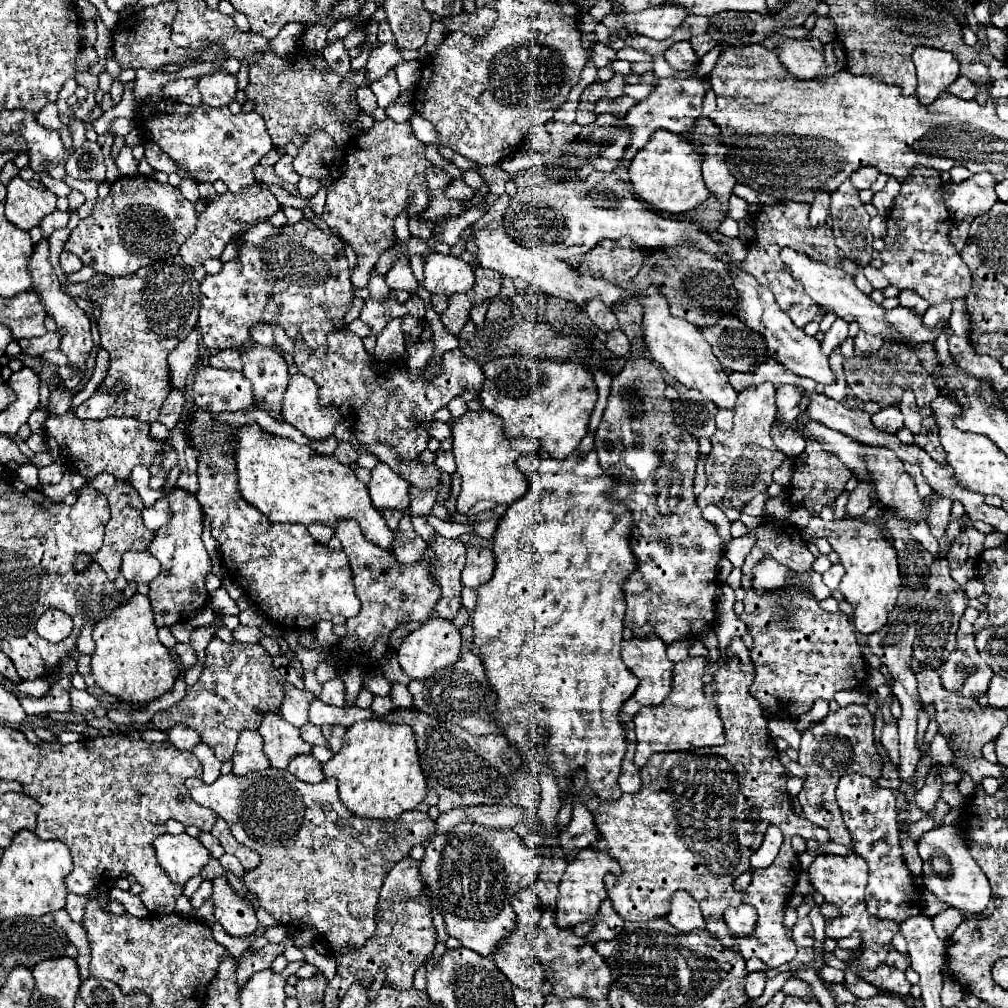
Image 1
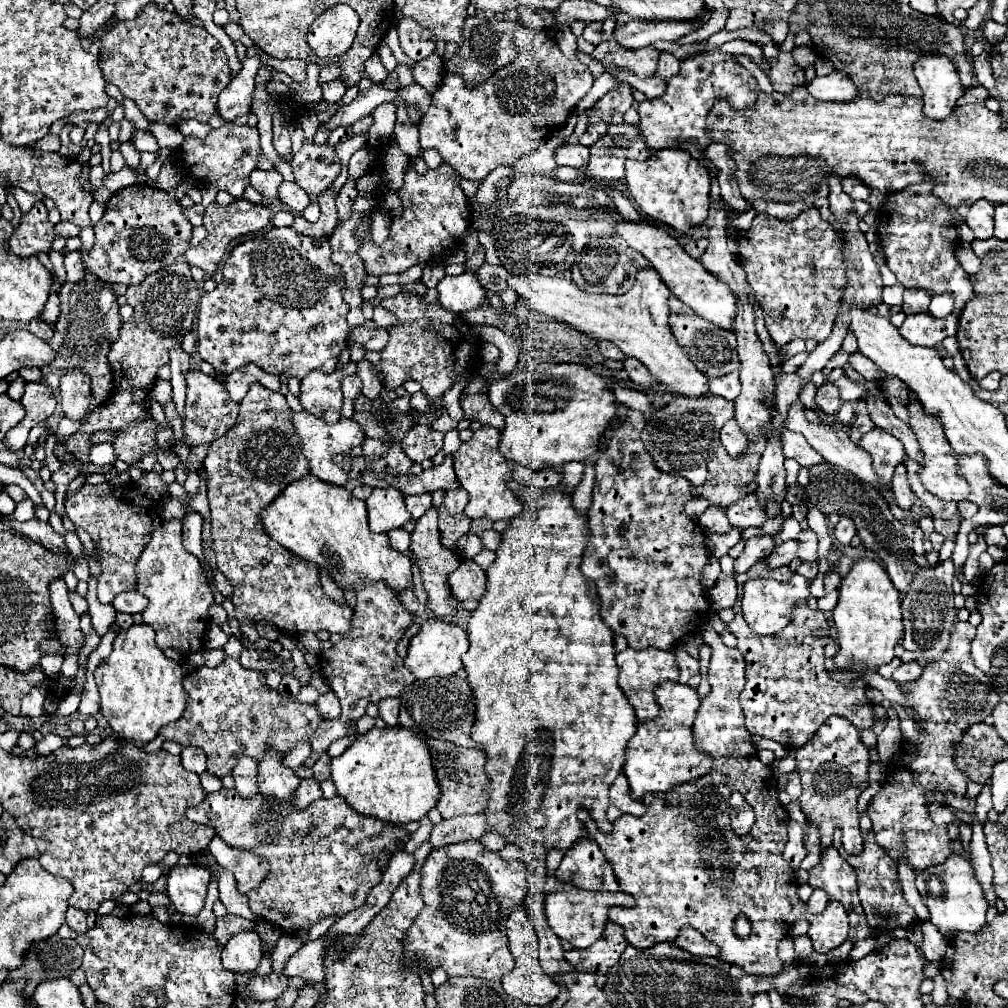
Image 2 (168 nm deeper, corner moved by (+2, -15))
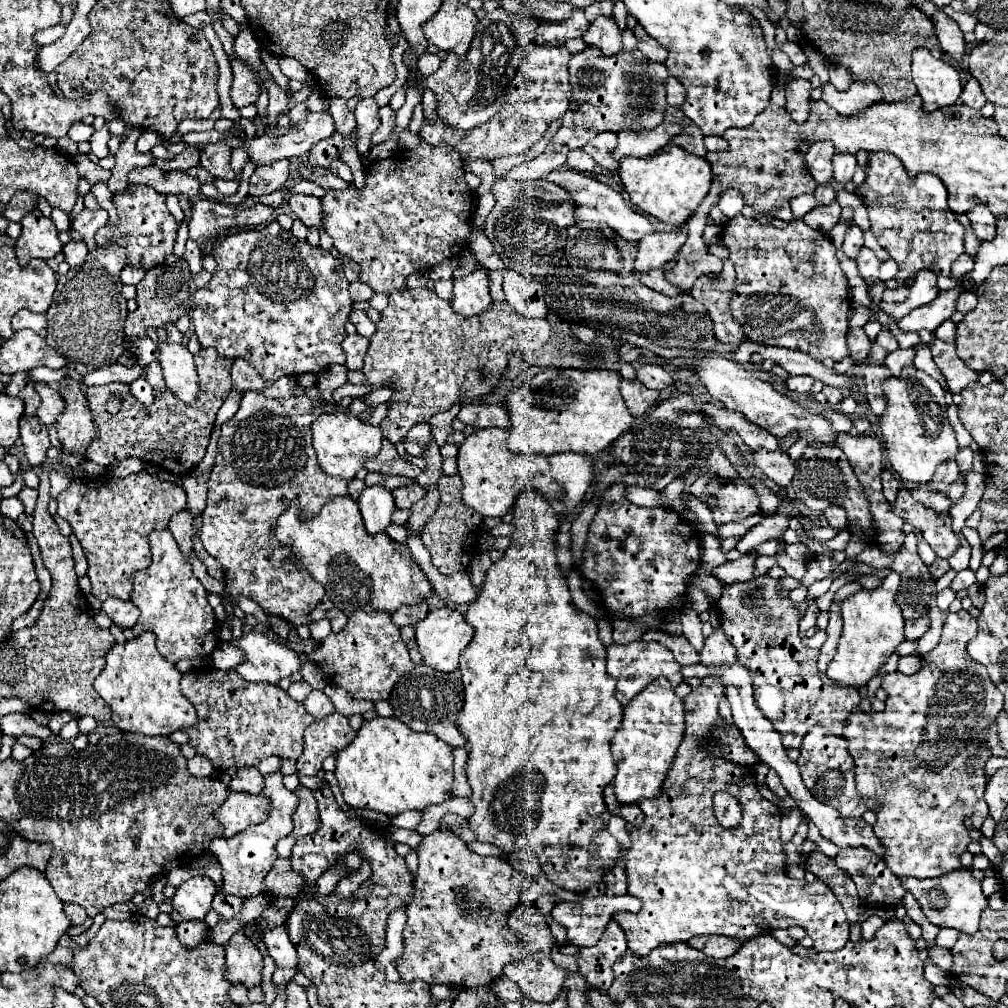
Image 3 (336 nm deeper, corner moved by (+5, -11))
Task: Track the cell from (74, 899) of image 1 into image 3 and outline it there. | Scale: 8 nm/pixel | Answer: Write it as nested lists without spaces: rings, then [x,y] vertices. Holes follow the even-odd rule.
[[[65,904],[65,912],[67,912],[71,924],[83,924],[83,920],[87,918],[85,908],[77,906],[77,904]]]

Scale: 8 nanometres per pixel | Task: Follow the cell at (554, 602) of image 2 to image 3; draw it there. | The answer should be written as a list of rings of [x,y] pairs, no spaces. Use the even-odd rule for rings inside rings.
[[[523,490],[518,495],[513,505],[513,516],[515,532],[511,534],[511,544],[505,550],[503,558],[499,562],[493,562],[491,568],[487,570],[483,590],[479,598],[469,604],[469,610],[465,614],[465,620],[473,626],[475,636],[471,644],[461,652],[461,662],[459,662],[459,672],[465,686],[465,706],[463,712],[459,712],[457,726],[461,728],[463,736],[469,742],[467,778],[473,788],[471,802],[475,806],[475,812],[469,818],[469,828],[477,834],[479,842],[491,842],[503,848],[507,854],[519,850],[533,850],[539,856],[539,864],[551,882],[571,892],[585,892],[589,886],[601,882],[603,870],[611,868],[619,858],[619,842],[607,832],[607,822],[611,818],[611,812],[607,812],[603,790],[613,782],[617,774],[617,766],[611,754],[611,738],[623,718],[623,706],[619,706],[619,700],[615,698],[615,680],[605,670],[607,652],[597,636],[597,624],[587,612],[579,610],[573,604],[567,588],[567,578],[563,576],[563,570],[557,562],[555,534],[559,532],[559,516],[551,508],[551,504],[535,490]]]

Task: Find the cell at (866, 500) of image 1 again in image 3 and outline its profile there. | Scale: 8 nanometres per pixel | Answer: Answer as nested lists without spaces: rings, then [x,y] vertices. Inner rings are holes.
[[[832,506],[827,510],[823,511],[824,516],[829,522],[829,526],[837,532],[845,530],[849,526],[849,520],[847,518],[846,512],[840,506]]]

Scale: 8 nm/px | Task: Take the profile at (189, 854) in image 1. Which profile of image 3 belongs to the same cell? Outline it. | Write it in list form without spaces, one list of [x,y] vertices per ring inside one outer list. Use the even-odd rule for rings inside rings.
[[[193,876],[185,880],[173,896],[171,918],[175,922],[203,920],[211,908],[213,896],[215,896],[215,884],[207,876]]]

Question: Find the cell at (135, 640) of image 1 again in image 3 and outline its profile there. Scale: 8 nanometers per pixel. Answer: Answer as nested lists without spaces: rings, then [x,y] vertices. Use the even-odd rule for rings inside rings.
[[[153,632],[131,638],[125,644],[113,644],[105,658],[103,672],[95,678],[97,694],[109,704],[113,724],[123,732],[145,736],[169,736],[183,726],[195,726],[197,714],[193,704],[179,688],[181,672],[173,662],[159,656]]]

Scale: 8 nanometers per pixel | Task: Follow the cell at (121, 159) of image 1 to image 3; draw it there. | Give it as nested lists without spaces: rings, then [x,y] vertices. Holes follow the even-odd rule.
[[[75,122],[75,124],[71,126],[71,130],[69,130],[67,136],[69,136],[71,140],[75,140],[75,142],[85,142],[85,140],[91,140],[93,132],[95,132],[95,126],[87,126],[87,124],[83,124],[83,122]]]

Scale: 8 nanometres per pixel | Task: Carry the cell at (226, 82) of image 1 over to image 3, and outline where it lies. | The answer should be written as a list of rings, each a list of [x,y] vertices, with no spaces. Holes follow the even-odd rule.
[[[239,60],[231,62],[233,68],[233,84],[231,84],[231,102],[235,108],[243,108],[255,104],[259,98],[259,84],[253,80],[253,74]]]

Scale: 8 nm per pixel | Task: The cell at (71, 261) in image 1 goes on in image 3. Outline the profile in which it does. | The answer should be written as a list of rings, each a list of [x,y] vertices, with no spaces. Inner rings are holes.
[[[71,240],[63,246],[63,254],[65,254],[65,262],[71,268],[77,268],[83,264],[83,260],[87,256],[87,246],[83,240]]]

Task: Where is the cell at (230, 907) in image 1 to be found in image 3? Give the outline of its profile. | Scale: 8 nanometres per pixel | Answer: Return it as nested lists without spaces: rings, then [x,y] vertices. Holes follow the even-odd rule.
[[[233,934],[225,944],[225,954],[225,978],[231,984],[241,982],[251,988],[261,982],[263,956],[245,934]]]

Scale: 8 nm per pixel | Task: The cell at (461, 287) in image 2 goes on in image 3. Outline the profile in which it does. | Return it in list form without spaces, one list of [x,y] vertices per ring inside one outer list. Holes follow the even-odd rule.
[[[475,270],[469,276],[453,280],[451,306],[463,316],[481,314],[491,304],[489,278],[485,270]]]

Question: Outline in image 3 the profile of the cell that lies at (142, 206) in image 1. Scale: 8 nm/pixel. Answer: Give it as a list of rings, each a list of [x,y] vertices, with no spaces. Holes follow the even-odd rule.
[[[129,184],[125,192],[119,192],[113,196],[113,206],[119,214],[119,224],[105,224],[95,234],[97,246],[107,244],[119,244],[127,250],[127,266],[141,266],[141,268],[153,268],[159,266],[175,246],[179,222],[173,218],[173,214],[165,206],[165,194],[157,192],[151,186],[137,186]]]

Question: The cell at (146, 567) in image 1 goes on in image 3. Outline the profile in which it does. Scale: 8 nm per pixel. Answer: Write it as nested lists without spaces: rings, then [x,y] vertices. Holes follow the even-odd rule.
[[[107,598],[101,604],[101,610],[123,630],[133,626],[139,618],[139,608],[131,600],[119,600],[119,598]]]

